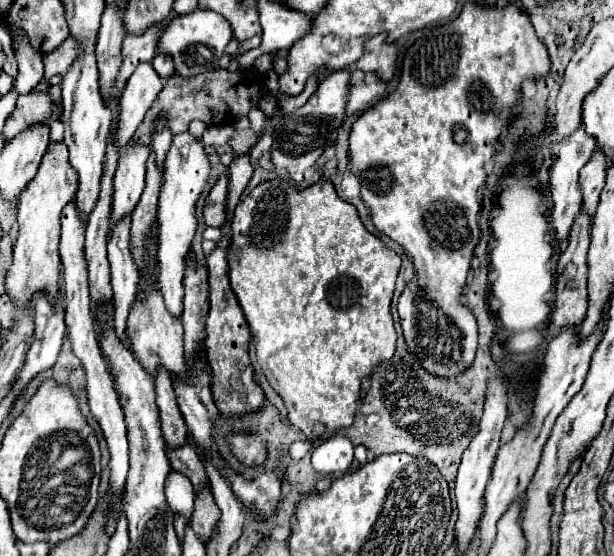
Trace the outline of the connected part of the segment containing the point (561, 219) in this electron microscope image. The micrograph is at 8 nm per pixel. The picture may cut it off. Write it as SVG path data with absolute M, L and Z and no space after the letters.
M580 126L572 136L566 138L566 142L560 142L558 148L560 152L558 152L556 164L550 170L548 190L552 196L552 226L556 230L558 242L566 242L570 238L574 218L578 216L582 208L582 194L578 192L578 172L594 154L594 140L590 140L590 136L586 136L586 132L582 132L582 126Z

